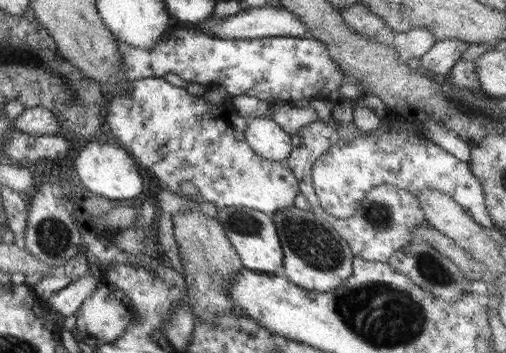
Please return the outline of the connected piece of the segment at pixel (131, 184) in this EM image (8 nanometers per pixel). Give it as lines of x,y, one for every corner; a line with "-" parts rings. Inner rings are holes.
110,141
87,143
74,159
74,169
80,177
80,183
89,192
112,200
134,199
144,191
144,179
138,169
135,157
122,146

